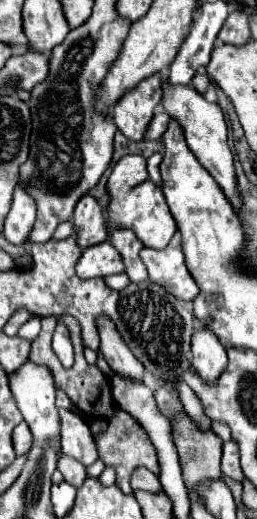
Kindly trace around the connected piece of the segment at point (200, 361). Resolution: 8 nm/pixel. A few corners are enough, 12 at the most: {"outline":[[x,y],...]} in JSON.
{"outline":[[206,327],[194,331],[192,367],[214,383],[228,363],[226,349]]}

